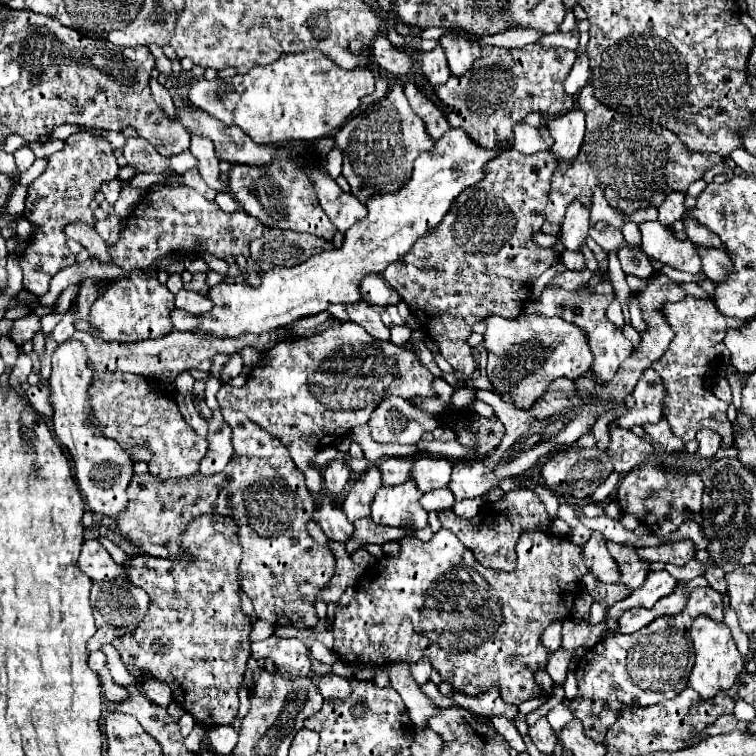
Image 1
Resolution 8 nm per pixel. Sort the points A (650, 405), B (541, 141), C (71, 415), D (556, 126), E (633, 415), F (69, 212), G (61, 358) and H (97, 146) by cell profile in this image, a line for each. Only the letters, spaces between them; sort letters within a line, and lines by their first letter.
A E
B
C G
D
F H

